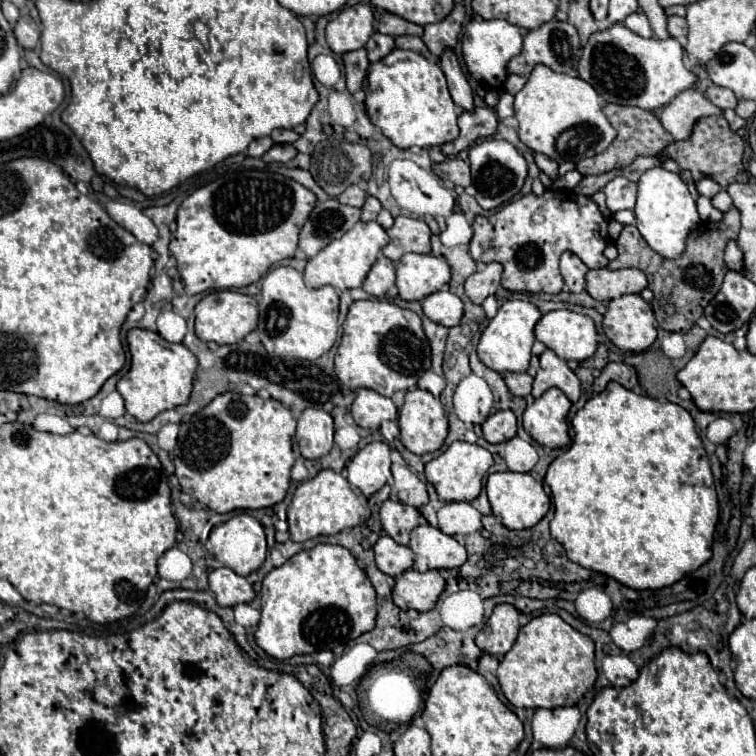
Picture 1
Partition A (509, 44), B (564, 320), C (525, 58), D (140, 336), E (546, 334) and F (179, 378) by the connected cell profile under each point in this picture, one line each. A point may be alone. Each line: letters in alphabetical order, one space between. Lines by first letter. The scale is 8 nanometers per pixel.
A
B E
C
D F

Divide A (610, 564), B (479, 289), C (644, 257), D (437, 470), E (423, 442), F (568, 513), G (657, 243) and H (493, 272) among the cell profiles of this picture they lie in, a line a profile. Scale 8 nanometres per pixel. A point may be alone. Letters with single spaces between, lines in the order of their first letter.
A F
B H
C
D
E
G

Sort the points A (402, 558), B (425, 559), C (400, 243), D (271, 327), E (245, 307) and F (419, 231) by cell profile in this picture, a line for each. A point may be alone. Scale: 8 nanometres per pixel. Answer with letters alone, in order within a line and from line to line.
A
B
C F
D
E

